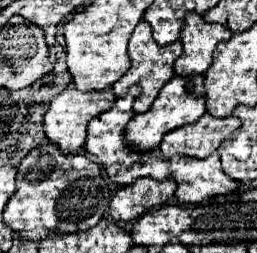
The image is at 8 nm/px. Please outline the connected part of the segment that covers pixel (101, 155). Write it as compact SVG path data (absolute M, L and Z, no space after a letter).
M113 105L109 111L91 119L87 125L85 149L87 149L87 153L93 155L95 163L105 167L105 171L113 183L131 185L131 181L137 181L139 177L151 177L155 181L173 179L177 183L177 191L175 191L177 201L191 203L191 205L197 205L209 197L221 197L227 193L235 193L239 189L239 183L223 173L219 153L213 153L207 159L181 157L181 155L171 157L171 159L161 159L155 153L137 153L135 149L131 149L123 139L123 129L133 115L135 115L133 111L121 111L117 105Z

